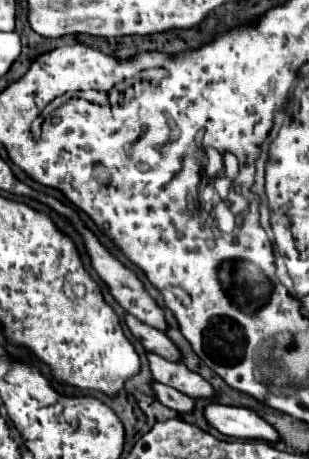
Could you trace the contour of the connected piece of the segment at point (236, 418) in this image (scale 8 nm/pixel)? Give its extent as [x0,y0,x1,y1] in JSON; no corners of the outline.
[204,403,280,443]

